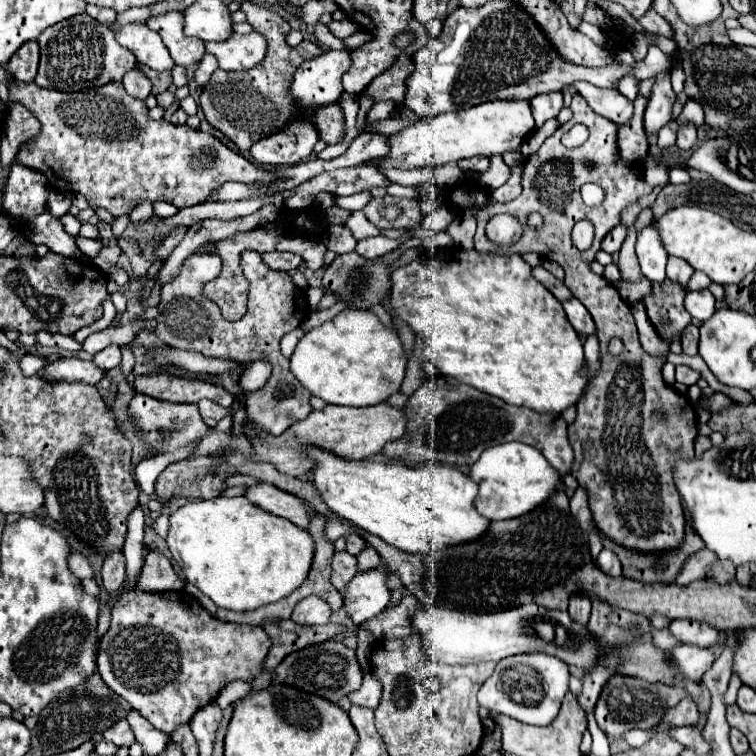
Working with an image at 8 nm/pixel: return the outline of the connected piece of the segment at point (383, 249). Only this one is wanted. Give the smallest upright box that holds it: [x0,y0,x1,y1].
[356,231,412,259]

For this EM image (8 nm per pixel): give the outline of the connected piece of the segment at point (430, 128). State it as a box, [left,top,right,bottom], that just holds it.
[376,101,534,169]

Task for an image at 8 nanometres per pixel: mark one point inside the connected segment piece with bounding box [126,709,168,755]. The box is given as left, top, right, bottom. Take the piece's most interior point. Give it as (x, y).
(153, 741)

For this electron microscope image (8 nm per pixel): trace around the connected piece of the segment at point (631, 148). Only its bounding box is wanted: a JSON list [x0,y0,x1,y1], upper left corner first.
[618,79,652,161]

